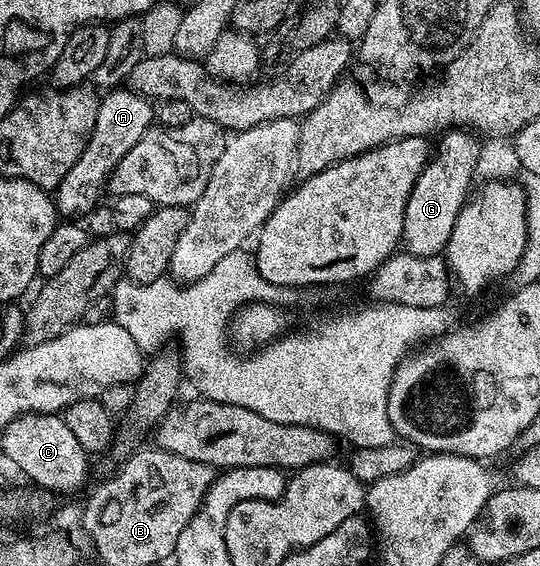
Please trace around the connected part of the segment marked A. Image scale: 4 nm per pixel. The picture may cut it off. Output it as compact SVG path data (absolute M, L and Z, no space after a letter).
M120 86L102 93L97 122L93 122L93 134L81 150L81 158L73 162L73 170L61 178L58 188L54 189L53 199L58 215L63 218L83 218L91 213L100 203L99 195L104 195L107 179L112 170L141 142L144 134L153 127L155 108L152 101L142 96L139 92L131 91L130 87Z

